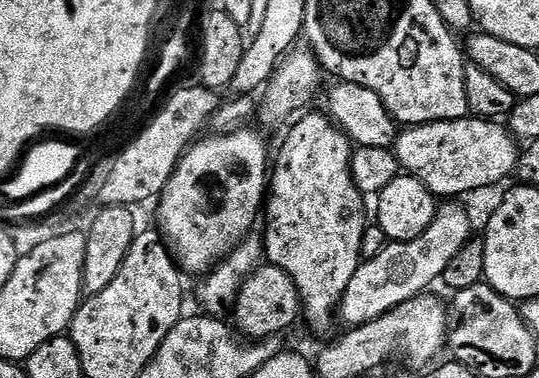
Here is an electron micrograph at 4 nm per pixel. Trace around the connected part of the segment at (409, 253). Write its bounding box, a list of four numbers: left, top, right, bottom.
[339,202,474,328]

